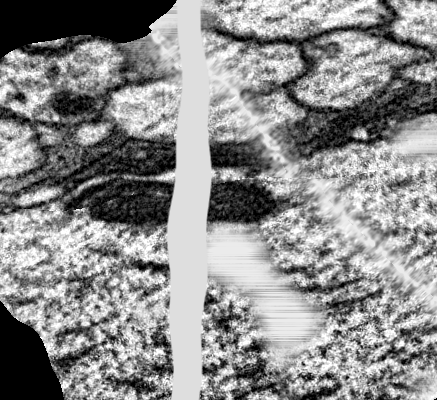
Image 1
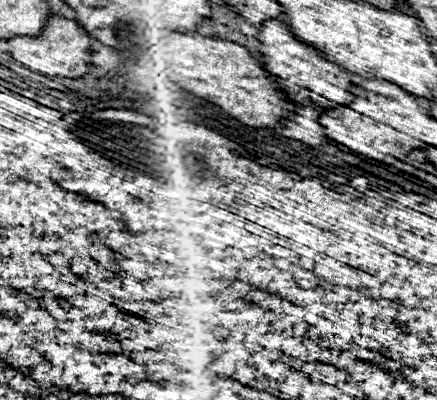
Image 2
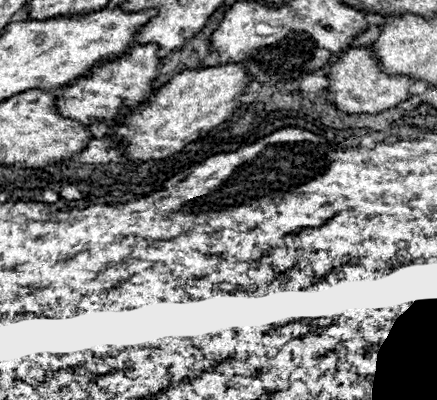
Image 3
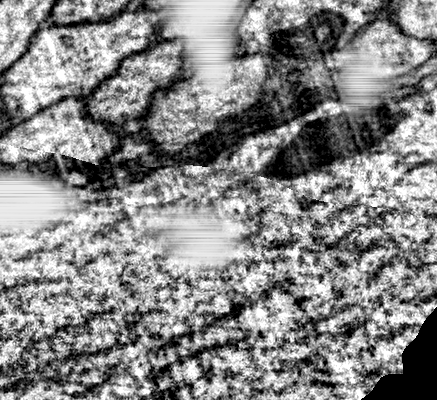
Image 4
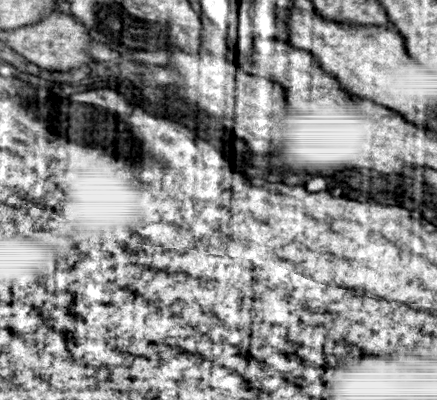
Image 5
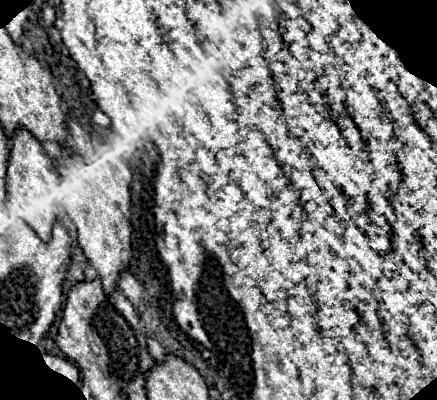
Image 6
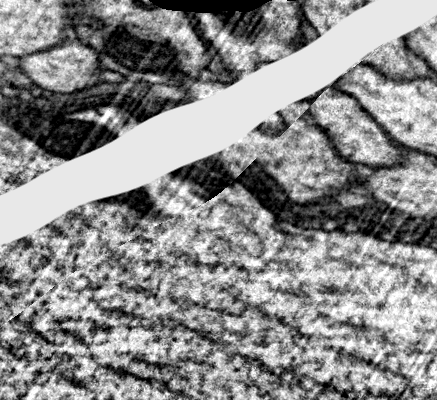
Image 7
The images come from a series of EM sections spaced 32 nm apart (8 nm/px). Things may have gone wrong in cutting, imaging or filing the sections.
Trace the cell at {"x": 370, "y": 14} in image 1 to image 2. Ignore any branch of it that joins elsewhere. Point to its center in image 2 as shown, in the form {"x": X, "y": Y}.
{"x": 381, "y": 46}

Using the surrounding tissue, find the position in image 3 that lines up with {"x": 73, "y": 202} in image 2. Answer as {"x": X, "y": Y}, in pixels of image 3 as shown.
{"x": 308, "y": 237}

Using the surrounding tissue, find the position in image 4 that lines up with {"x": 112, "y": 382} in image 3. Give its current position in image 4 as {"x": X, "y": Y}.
{"x": 154, "y": 321}

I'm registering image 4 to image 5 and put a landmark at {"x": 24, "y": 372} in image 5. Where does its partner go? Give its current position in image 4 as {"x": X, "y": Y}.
{"x": 386, "y": 369}

